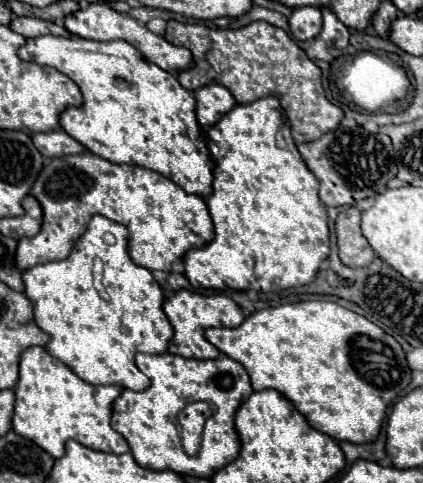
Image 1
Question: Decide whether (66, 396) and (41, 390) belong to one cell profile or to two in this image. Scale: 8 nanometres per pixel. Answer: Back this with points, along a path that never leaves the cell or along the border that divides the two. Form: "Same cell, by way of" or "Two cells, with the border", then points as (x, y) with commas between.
Same cell, by way of (61, 390), (48, 381)

